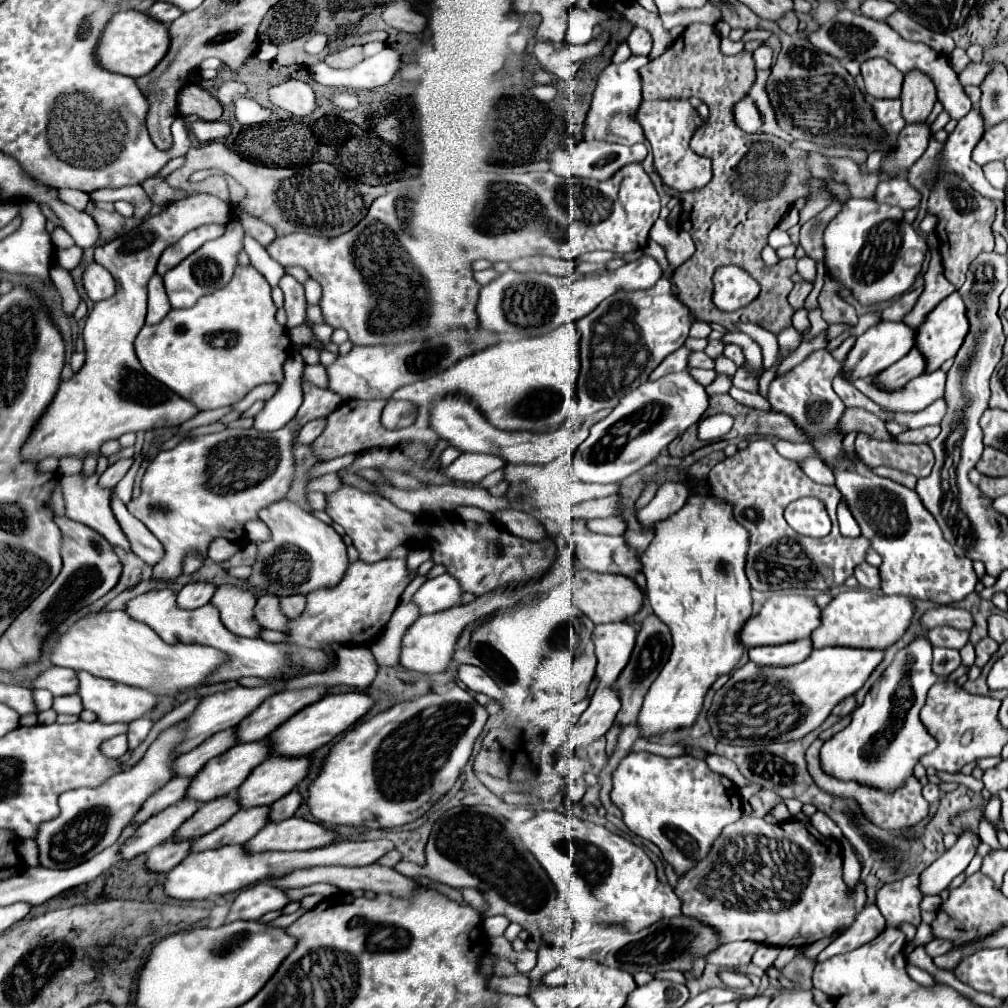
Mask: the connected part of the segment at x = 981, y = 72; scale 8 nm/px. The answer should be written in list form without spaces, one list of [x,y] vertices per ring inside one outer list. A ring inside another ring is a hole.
[[[986,62],[972,64],[972,66],[968,66],[964,72],[960,72],[960,82],[962,82],[962,84],[980,86],[988,74],[990,74],[990,66],[988,66]]]

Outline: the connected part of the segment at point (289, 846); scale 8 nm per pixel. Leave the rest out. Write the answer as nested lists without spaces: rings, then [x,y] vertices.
[[[294,816],[282,822],[270,822],[260,830],[260,834],[246,842],[244,848],[248,848],[248,852],[314,850],[332,844],[336,838],[338,836],[334,830],[328,830],[318,822],[308,822]]]

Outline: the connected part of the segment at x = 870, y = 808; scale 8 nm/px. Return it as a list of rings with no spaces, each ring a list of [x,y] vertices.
[[[814,740],[814,742],[808,746],[806,764],[808,764],[808,772],[810,772],[812,780],[816,780],[816,784],[820,786],[822,792],[828,792],[828,794],[838,796],[838,798],[856,800],[856,804],[860,806],[860,812],[864,812],[864,818],[868,818],[868,820],[870,820],[872,824],[876,824],[878,828],[900,830],[900,828],[904,828],[904,826],[914,826],[914,824],[918,824],[922,818],[926,818],[926,814],[928,814],[928,802],[922,798],[923,786],[916,776],[907,778],[905,785],[902,788],[898,788],[894,794],[884,794],[884,792],[874,790],[874,788],[864,788],[864,786],[858,786],[856,782],[840,782],[840,780],[836,780],[836,778],[826,776],[826,774],[820,770],[820,758],[818,758],[820,746],[822,746],[822,740]]]

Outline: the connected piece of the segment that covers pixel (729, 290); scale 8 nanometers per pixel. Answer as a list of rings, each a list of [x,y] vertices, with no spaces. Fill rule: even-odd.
[[[722,266],[714,274],[714,304],[720,310],[738,310],[760,292],[758,282],[738,266]]]

